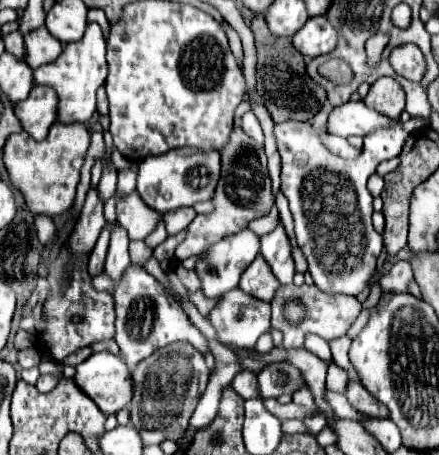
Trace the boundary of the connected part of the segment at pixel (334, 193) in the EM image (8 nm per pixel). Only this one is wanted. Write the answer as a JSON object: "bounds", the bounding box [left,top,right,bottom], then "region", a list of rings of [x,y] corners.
{"bounds":[273,121,407,295],"region":[[[285,121],[277,123],[273,129],[277,149],[281,155],[283,171],[281,171],[281,191],[289,199],[289,209],[295,221],[295,237],[297,245],[301,247],[307,263],[309,273],[315,285],[327,293],[343,293],[343,295],[359,295],[365,283],[371,279],[377,267],[377,257],[383,251],[383,237],[371,225],[373,213],[373,197],[367,191],[367,179],[375,173],[377,165],[385,159],[399,157],[403,143],[407,139],[407,131],[399,125],[389,129],[373,131],[365,137],[363,153],[357,159],[341,159],[323,147],[319,131],[315,131],[309,121]]]}

